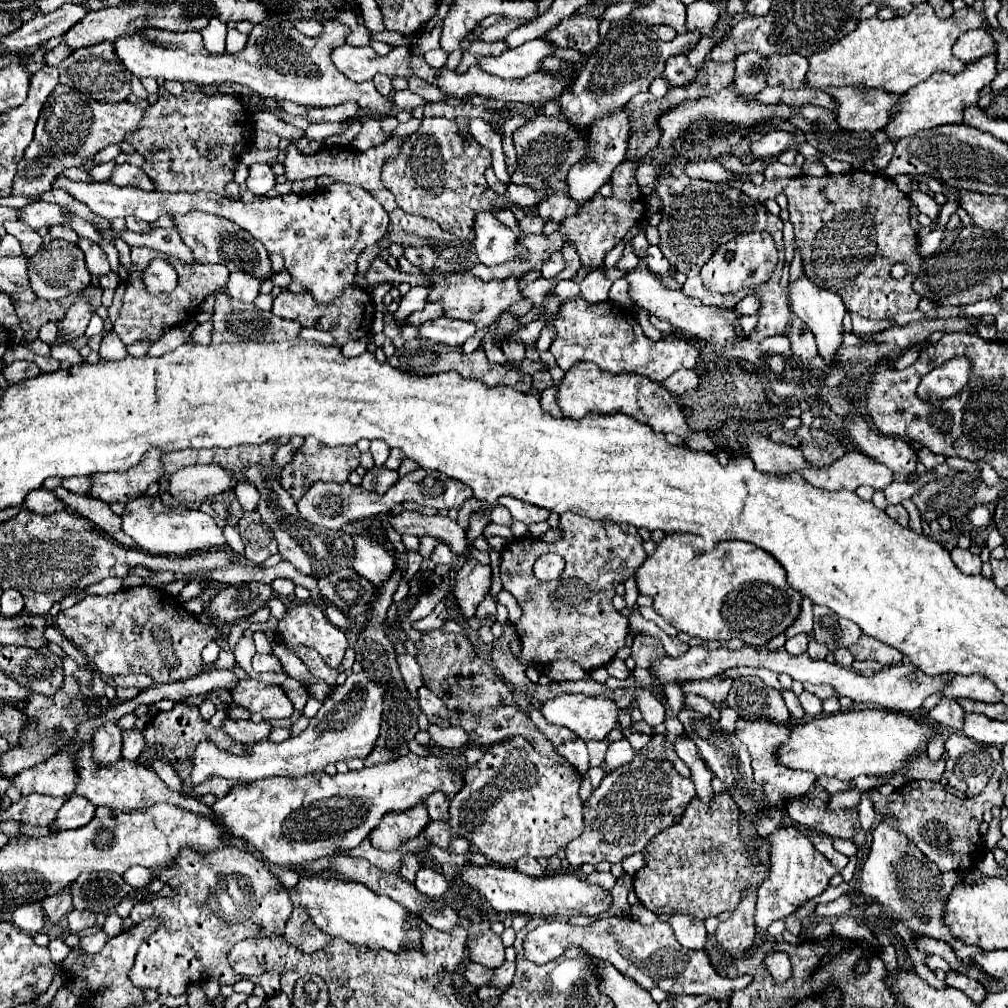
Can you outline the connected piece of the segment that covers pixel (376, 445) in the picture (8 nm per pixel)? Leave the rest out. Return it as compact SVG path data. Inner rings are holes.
M373 440L371 442L371 454L373 454L375 466L383 466L387 456L389 456L389 446L383 440Z

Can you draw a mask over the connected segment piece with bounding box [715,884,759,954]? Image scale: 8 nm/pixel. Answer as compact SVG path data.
M755 884L755 886L749 886L747 890L743 890L743 900L733 910L731 918L721 922L715 932L717 944L723 946L723 950L729 954L743 954L743 950L747 950L755 940L753 914L755 914L757 888L759 886Z

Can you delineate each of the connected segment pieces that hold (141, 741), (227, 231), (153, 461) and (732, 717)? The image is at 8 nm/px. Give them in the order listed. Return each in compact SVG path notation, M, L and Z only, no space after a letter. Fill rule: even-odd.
M131 728L123 732L123 758L125 760L137 760L139 754L145 748L145 738L143 738L143 730Z
M189 212L185 216L173 218L177 224L177 230L183 238L183 242L191 248L193 258L199 264L223 264L229 268L229 272L243 270L257 280L267 280L273 276L273 268L269 262L269 254L251 234L247 234L243 228L235 226L231 220L207 214L207 212Z
M149 450L141 464L119 474L93 474L93 488L89 496L99 498L107 504L111 502L129 502L147 492L147 488L163 476L163 462L159 450Z
M727 704L723 708L719 708L719 710L721 710L721 720L719 720L721 728L727 730L727 734L735 734L735 722L737 722L735 710L731 710Z

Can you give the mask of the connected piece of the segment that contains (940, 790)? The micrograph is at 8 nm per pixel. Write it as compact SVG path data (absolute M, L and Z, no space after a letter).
M999 762L983 792L972 797L957 797L947 792L939 782L927 780L907 782L891 796L883 796L877 790L869 790L867 796L871 798L875 810L883 816L897 816L901 832L907 834L917 848L941 868L941 872L969 872L985 856L985 840L979 834L984 812L995 806L1003 806L1004 795L999 787L1001 772L1003 764Z

